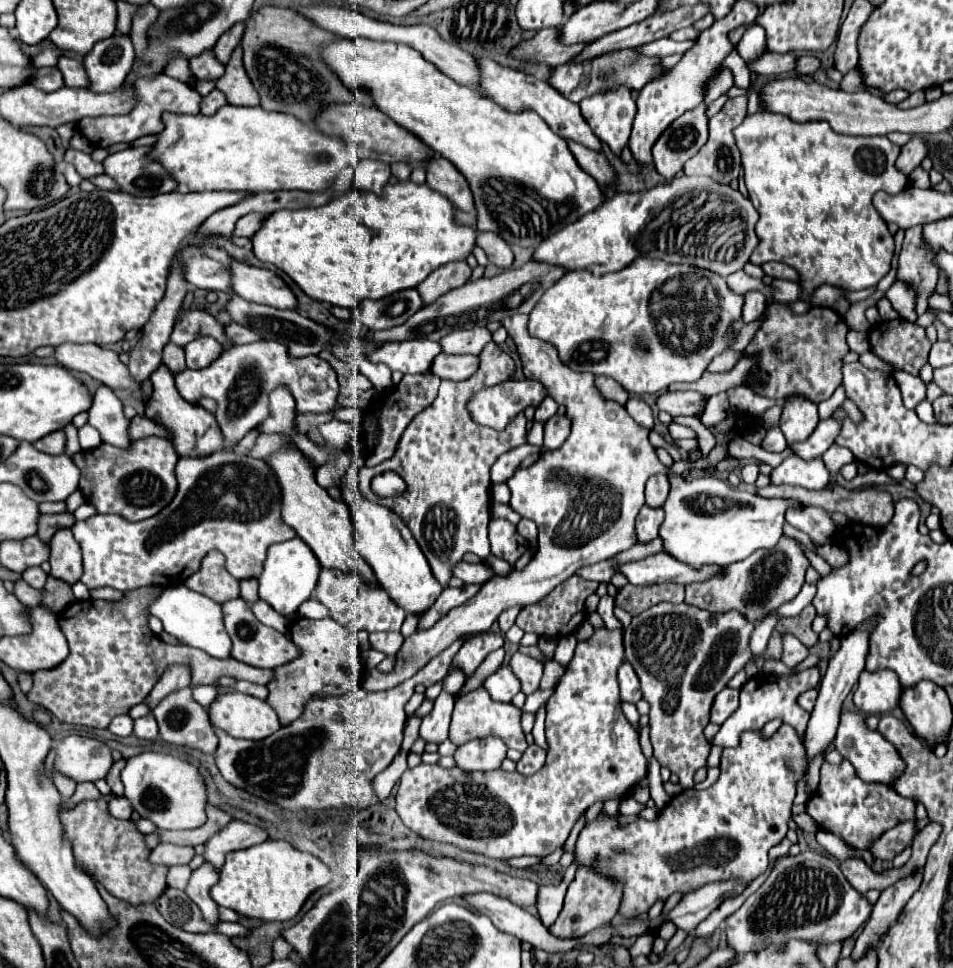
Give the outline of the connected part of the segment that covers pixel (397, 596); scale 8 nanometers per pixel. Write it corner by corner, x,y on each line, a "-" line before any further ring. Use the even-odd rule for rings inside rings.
354,461
350,463
350,467
346,469
346,473
340,481
340,489
344,493
344,501
348,503
348,507
352,511
352,519
354,519
354,527
356,527
356,547
358,547
360,555
366,559
366,563
372,567
376,579
386,589
390,599
398,607
402,607
406,613
412,613
412,615
422,615
424,611
428,611
440,597
442,585
434,577
434,573
428,565
428,559
420,551
420,547
414,541
408,527
390,509
370,503
364,499
364,495
360,495
358,463
354,463

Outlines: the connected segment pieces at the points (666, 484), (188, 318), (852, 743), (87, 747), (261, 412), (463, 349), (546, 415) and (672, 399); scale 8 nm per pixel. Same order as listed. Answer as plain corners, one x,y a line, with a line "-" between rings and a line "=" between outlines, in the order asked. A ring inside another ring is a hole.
652,475
645,486
645,504
662,507
670,491
670,481
666,475
=
188,311
182,319
178,319
170,341
184,347
186,343
190,343
192,339
196,339
200,335
212,335
224,347
230,345
228,339
224,339
224,327
212,315
208,315
204,311
=
844,713
840,717
840,727
834,739
834,749
856,767
856,773
866,783
884,783
892,787
896,779
900,779
906,771
906,763
896,751
896,747
892,747
892,743
888,743
878,731
868,731
864,725
864,717
856,713
=
68,735
56,745
58,771
78,783
104,779
112,763
112,749
92,737
=
254,341
248,345
230,345
220,353
220,359
200,371
184,369
174,373
178,393
188,403
198,403
202,397
210,397
218,403
216,421
224,433
226,449
232,449
236,439
242,439
248,431
256,429
270,415
268,393
276,387
288,387
296,401
296,413
328,413
336,407
340,385
334,369
320,357
288,359
284,345
276,341
=
474,327
468,331
452,331
452,335
440,339
440,347
444,353
478,355
488,341
492,341
492,333
486,327
=
544,397
544,399
542,399
542,403
540,403
540,407
538,407
538,409
536,409
536,413
534,413
534,421
546,423
552,415
556,415
556,411
558,411
556,401
554,401
552,397
=
666,391
656,397
656,407
676,415
696,415
698,409
702,409
704,401
698,391

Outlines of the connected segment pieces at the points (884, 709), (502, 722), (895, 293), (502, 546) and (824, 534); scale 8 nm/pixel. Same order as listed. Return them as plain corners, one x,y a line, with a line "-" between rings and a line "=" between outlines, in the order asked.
864,671
854,693
854,705
866,715
884,715
900,705
902,687
892,671
=
480,687
476,691
456,699
454,713
452,713
452,725
450,725
450,741
454,745
464,745
470,739
484,739
484,737
492,735
492,737
504,739
508,749
516,749
522,753
524,747
528,747
528,743
526,743
524,731
520,727
520,715
522,715
522,711
518,707
514,707
512,703
494,701
488,695
488,691
484,687
=
894,283
886,291
886,297
890,299
892,307
900,313
900,317
904,317
906,321
916,321
916,313
914,313
914,289
910,289
904,283
=
492,519
488,527
488,537
492,545
492,555
506,559
508,563
516,563
516,559
528,549
526,539
506,519
=
806,507
804,511
788,511
786,521
804,531
816,547
832,541
836,533
836,525
832,523
830,515
822,507

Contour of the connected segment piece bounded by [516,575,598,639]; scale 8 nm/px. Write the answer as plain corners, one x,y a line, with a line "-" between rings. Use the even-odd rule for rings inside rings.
572,575
568,581
564,581
560,587
556,587
552,593
548,593
540,603
536,603
532,607
524,607
520,611
520,615
516,617
516,625
522,631
530,631
530,633
554,637
554,639
570,635
586,619
584,601
586,601
588,595
592,595
596,591
596,587
598,587
596,581
588,581
588,579
582,579
578,575

